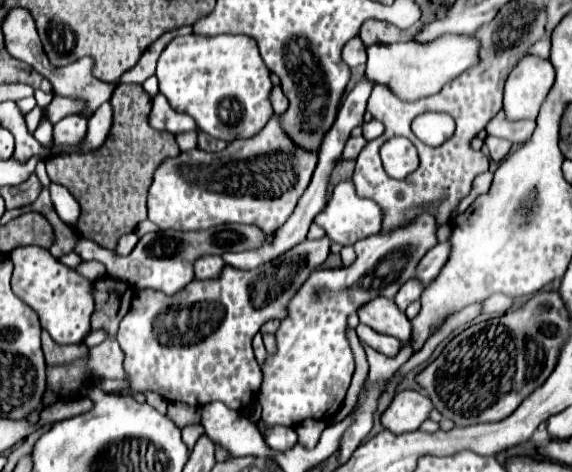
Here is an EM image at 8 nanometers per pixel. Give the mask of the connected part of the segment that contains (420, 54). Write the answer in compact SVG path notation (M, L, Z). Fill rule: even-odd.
M442 35L432 43L392 43L368 47L368 63L364 77L374 85L388 85L388 89L404 101L434 95L446 83L456 79L468 67L478 63L480 41L474 35Z

